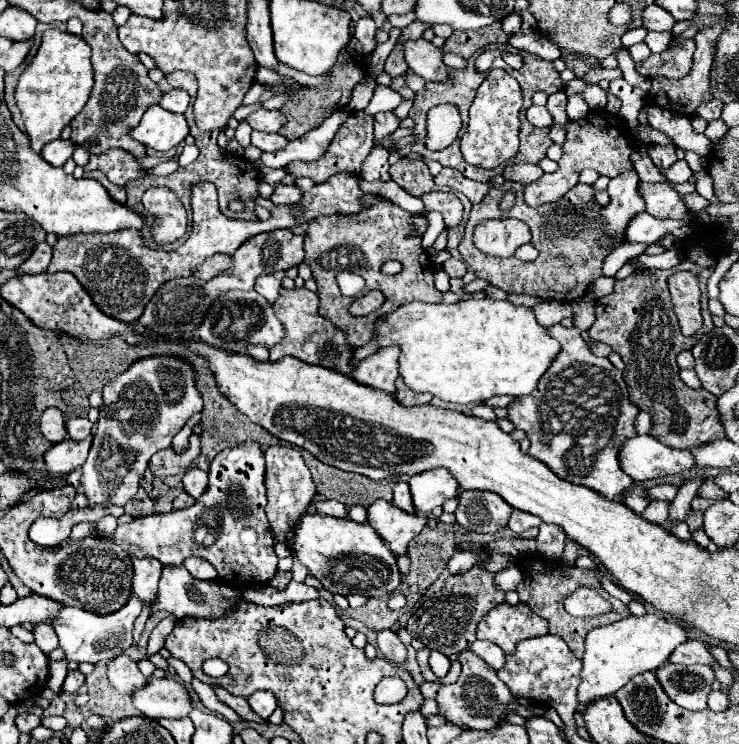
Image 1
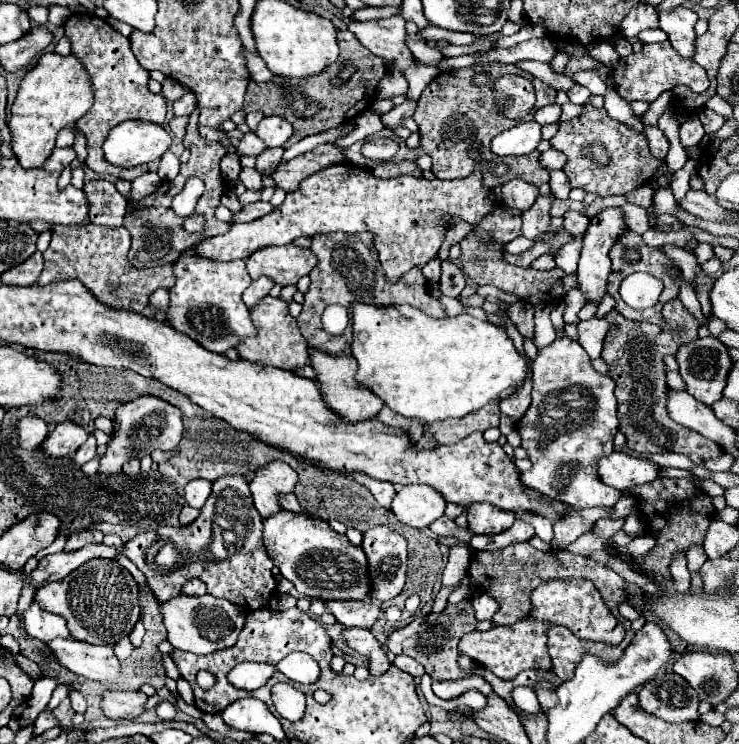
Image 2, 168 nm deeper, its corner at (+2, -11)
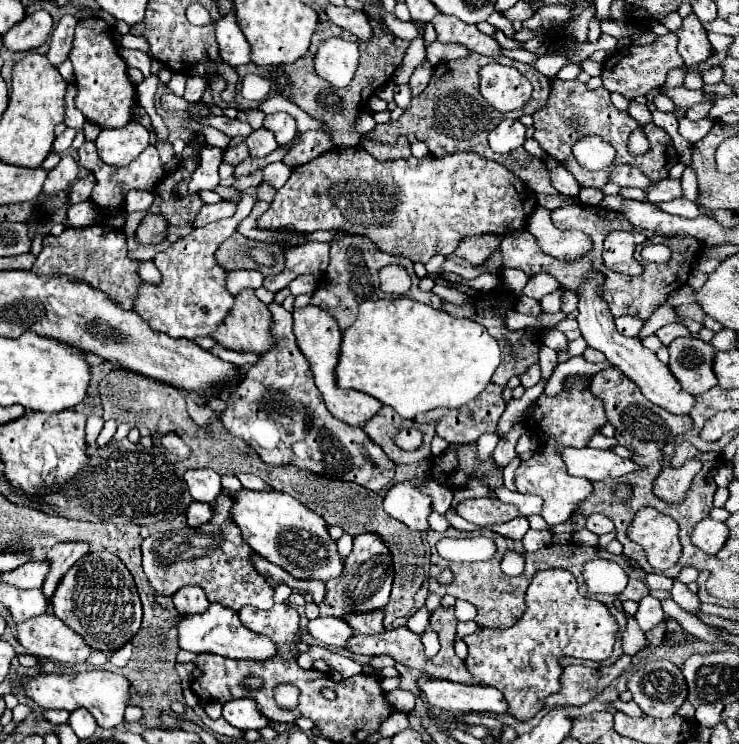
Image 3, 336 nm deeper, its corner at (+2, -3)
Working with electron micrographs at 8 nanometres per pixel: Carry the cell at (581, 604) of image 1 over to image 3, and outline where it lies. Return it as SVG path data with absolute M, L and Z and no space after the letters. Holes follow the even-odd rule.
M564 570L538 572L532 578L532 584L528 588L526 606L528 610L512 628L506 628L506 630L482 628L480 632L464 638L468 646L468 658L464 662L466 662L468 672L472 674L470 684L498 688L508 702L508 714L520 722L534 718L544 708L544 698L560 690L562 672L560 672L558 660L562 656L574 656L574 658L584 658L584 660L604 660L612 654L614 636L618 632L618 624L614 616L610 616L608 608L600 604L598 600L588 600L580 596L576 578Z

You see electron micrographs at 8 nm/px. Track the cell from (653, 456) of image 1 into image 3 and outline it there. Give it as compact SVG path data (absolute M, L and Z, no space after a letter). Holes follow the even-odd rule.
M564 448L560 452L562 462L570 476L580 476L586 480L604 480L618 478L632 470L636 464L628 458L620 458L610 450L594 450L594 448Z

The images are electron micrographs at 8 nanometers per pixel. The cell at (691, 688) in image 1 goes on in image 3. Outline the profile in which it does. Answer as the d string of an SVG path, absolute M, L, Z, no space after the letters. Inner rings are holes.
M648 660L642 668L634 670L634 674L628 678L626 688L632 692L634 702L640 706L640 710L646 716L652 718L670 718L676 714L676 710L682 706L686 700L686 680L682 676L682 670L674 666L668 660Z

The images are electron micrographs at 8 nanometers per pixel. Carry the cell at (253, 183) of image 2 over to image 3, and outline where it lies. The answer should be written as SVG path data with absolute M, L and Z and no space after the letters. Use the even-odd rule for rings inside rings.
M242 196L238 210L232 218L218 220L206 224L204 228L192 230L188 236L170 244L164 252L156 254L154 264L160 270L162 278L160 284L142 282L138 288L138 296L134 300L132 310L148 322L154 332L164 332L172 338L196 338L196 336L210 336L216 324L222 322L230 304L234 304L234 296L226 292L222 284L222 270L216 264L214 252L216 248L236 232L238 222L242 222L254 206L254 198Z

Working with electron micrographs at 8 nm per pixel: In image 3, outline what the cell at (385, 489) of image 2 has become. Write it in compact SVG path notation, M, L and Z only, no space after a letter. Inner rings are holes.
M270 302L268 310L272 312L270 334L274 346L260 354L260 360L230 392L226 410L220 412L224 428L234 438L246 440L266 464L292 464L322 478L356 482L374 492L388 488L394 478L394 462L390 462L384 450L374 444L362 428L342 424L328 412L314 384L310 364L292 334L292 314L276 302Z

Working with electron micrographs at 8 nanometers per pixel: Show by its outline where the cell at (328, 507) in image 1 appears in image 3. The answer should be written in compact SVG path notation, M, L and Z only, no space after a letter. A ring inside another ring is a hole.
M236 474L236 478L242 482L244 488L248 490L272 490L264 480L260 480L258 476L252 476L252 474Z

